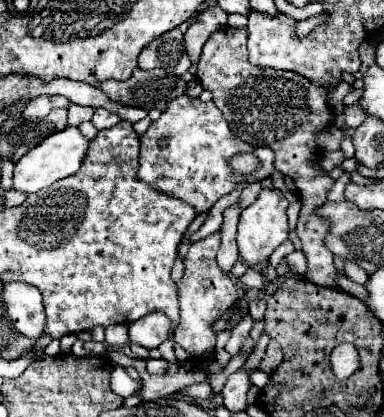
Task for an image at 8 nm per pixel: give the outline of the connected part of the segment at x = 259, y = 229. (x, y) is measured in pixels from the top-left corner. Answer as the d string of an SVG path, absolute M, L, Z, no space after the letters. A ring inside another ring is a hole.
M262 188L258 198L242 210L240 222L238 222L238 250L240 256L250 264L260 264L268 260L268 256L288 238L288 218L286 218L288 200L278 188Z

